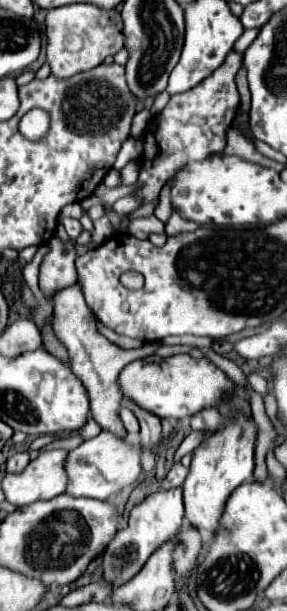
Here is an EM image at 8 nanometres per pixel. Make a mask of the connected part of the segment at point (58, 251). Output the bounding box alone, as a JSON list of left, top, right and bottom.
[39,236,77,298]

